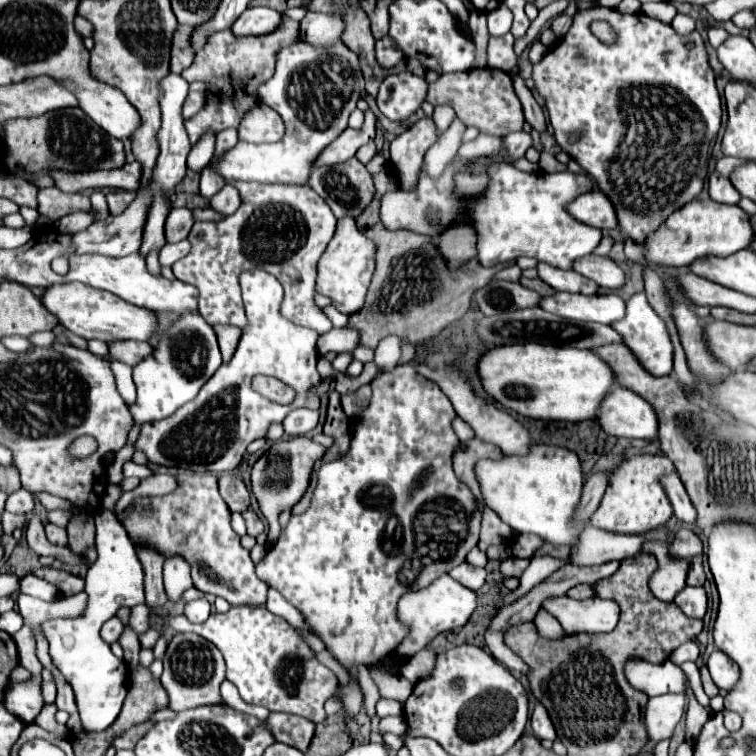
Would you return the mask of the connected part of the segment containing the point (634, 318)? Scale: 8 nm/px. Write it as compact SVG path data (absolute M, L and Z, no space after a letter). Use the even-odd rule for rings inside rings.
M639 292L627 300L627 312L621 320L611 324L617 334L621 334L623 344L633 352L637 362L651 374L651 376L669 376L673 370L673 346L669 340L669 332L665 322L655 314L655 310L649 306L645 292Z

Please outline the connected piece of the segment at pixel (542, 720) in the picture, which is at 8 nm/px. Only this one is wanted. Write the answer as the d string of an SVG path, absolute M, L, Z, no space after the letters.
M537 704L535 710L533 710L533 716L531 716L531 728L533 728L533 734L543 740L543 738L549 738L549 740L555 740L555 728L553 728L553 722L545 710L545 706Z

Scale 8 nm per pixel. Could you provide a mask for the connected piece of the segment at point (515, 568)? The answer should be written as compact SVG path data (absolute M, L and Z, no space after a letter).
M511 556L511 558L501 562L501 574L503 576L517 576L519 578L527 566L529 566L529 560L521 560L521 558Z

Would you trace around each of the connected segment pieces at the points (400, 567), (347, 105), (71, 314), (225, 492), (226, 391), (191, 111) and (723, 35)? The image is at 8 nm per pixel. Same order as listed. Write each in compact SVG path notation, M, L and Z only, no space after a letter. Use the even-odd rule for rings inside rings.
M401 364L393 372L381 372L371 382L371 388L373 388L371 404L361 412L359 420L355 422L355 432L353 432L353 440L351 440L349 452L343 458L339 458L335 462L327 462L327 464L321 466L321 470L319 470L319 484L317 484L317 490L313 492L313 500L311 500L309 510L299 514L299 516L291 516L287 528L281 530L281 536L279 536L277 544L271 546L269 552L263 556L263 560L255 566L257 568L257 576L261 580L265 580L271 588L279 590L283 594L283 598L289 600L303 614L305 624L321 638L321 642L325 644L327 652L331 652L341 662L341 666L349 672L347 684L339 684L339 692L337 692L339 702L343 706L343 712L349 718L355 718L359 714L361 706L363 706L363 692L361 692L361 686L359 686L359 680L357 680L357 666L363 664L363 666L371 668L371 666L379 664L385 656L389 656L395 650L395 646L407 634L407 626L403 626L399 622L397 612L395 612L399 598L405 592L409 592L409 590L421 590L421 588L429 586L441 574L447 574L457 564L463 564L467 552L473 546L477 546L477 542L479 542L479 528L481 528L481 514L475 508L473 494L469 494L469 488L463 482L459 482L459 478L455 476L453 466L451 466L451 456L453 456L455 448L459 448L459 438L455 436L455 432L451 428L451 420L455 418L455 410L453 410L449 398L437 386L437 382L421 376L415 370L413 364Z
M299 42L279 50L275 74L259 88L275 88L275 110L283 110L285 120L283 140L273 144L251 144L239 140L221 156L211 158L207 168L223 178L245 182L307 184L311 162L347 128L347 118L355 110L361 92L365 92L359 56L343 42L335 42L333 46Z
M67 282L67 284L53 284L45 290L41 298L43 306L57 316L59 324L63 324L73 334L85 338L85 340L103 340L103 342L115 342L115 340L149 340L155 332L157 318L151 310L139 308L135 304L129 304L115 294L109 294L105 290L89 288L81 282Z
M221 474L219 492L231 512L243 512L249 508L249 490L237 474Z
M247 270L239 276L239 284L241 284L241 292L243 292L243 302L245 302L245 312L249 318L249 326L243 328L243 336L239 340L239 346L233 354L233 358L225 364L219 366L219 370L201 386L199 394L187 402L185 406L181 406L179 410L175 410L169 418L145 424L141 428L141 434L137 438L137 450L143 450L149 458L149 462L153 464L163 464L163 466L177 466L177 468L189 468L193 472L231 472L239 466L245 448L257 440L257 438L265 438L267 428L271 422L283 422L283 418L301 406L313 406L319 408L319 398L309 394L309 388L321 382L321 376L315 368L317 364L317 338L319 334L315 330L309 328L301 328L295 330L293 324L281 314L281 301L283 298L283 287L275 276L269 276L269 272L265 270ZM255 374L271 374L275 378L279 378L281 382L285 382L287 386L291 386L295 390L295 400L287 406L281 404L271 404L271 400L263 398L261 394L253 392L251 388L251 378Z
M189 92L187 98L185 98L185 106L183 106L183 118L189 120L189 118L195 116L203 106L205 106L205 92Z
M709 28L709 44L713 48L719 48L729 38L729 32L725 28Z

